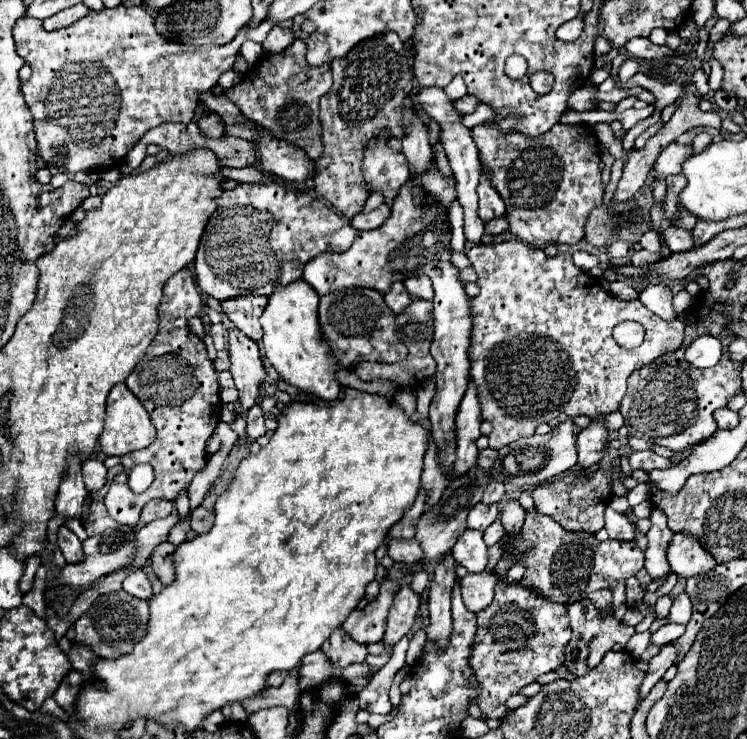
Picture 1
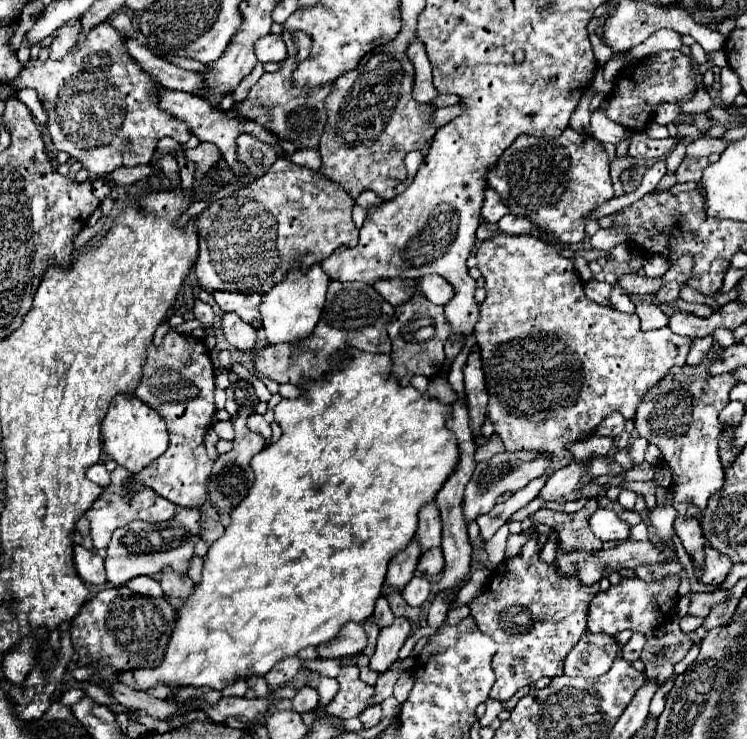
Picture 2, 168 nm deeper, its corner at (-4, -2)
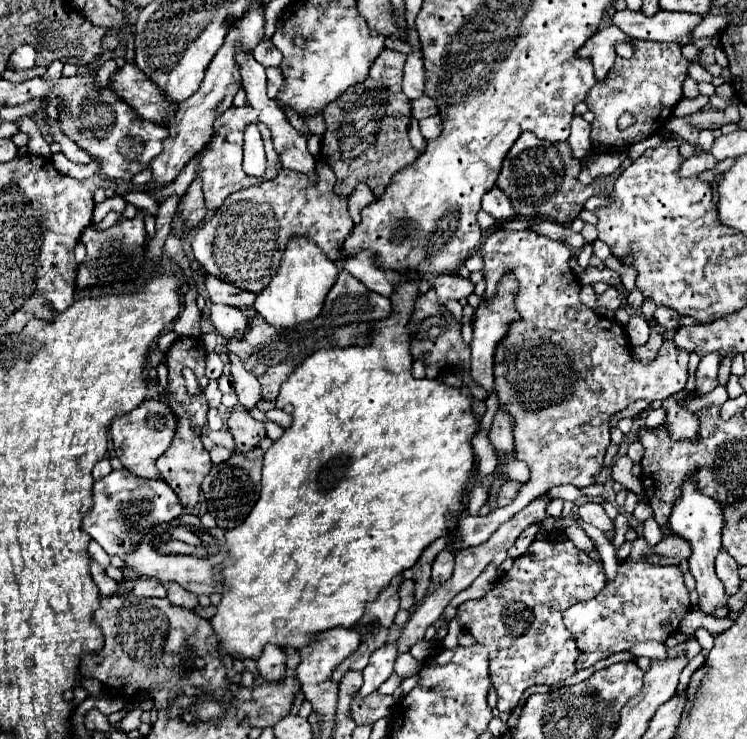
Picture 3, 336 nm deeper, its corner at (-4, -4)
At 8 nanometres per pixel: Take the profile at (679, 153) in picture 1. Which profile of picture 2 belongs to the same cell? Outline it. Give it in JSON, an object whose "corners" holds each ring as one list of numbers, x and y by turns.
{"corners":[[700,136,696,142,692,142,686,150,686,156,692,156,692,158,700,158,700,156,710,156,712,152,718,152,722,154,726,150,730,142,722,140,722,138,712,138,712,136]]}

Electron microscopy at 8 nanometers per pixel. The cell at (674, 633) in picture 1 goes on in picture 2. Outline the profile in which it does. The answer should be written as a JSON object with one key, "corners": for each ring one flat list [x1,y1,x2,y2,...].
{"corners":[[686,614,686,616,680,618,680,628,682,628,682,632,688,634,688,632,694,632,696,628,700,628,702,622,704,622,704,618,696,618,696,616]]}

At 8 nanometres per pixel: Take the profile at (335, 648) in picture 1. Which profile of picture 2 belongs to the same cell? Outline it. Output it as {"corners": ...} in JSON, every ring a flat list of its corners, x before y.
{"corners":[[344,664,338,674,338,682,340,682,340,692,324,708,324,712,346,720,346,718,360,716,362,710,372,706,370,698,374,696,374,686,358,678,358,666]]}

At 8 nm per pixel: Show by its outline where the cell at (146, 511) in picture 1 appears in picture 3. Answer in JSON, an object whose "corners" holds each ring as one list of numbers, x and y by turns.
{"corners":[[118,470,110,472,104,480,98,480,92,490,94,504,92,508,84,514,82,526,84,532,90,534,92,540,96,540,110,556,124,556,124,552,130,552,136,548,136,534,142,534,144,530,170,522,182,514,182,504,178,496,164,484,164,480,144,480,136,478,128,470]]}

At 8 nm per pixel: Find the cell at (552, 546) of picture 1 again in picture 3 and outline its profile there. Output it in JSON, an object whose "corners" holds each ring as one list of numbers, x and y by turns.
{"corners":[[670,536,670,538,664,538,662,542,658,542,656,546,652,546,652,552,658,554,658,556,676,556,680,560,688,558,688,542,686,540,678,540,678,536]]}

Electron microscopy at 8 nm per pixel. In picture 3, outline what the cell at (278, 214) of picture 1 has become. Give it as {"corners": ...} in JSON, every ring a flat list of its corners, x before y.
{"corners":[[316,164,316,182,306,174,282,168,274,180,264,180,252,188,234,192,216,214,198,228,192,250,206,274,216,276,240,290,260,294,280,268,286,244,294,236,314,240,318,248,336,260,340,246,352,234,354,222,348,216,348,198,334,192,336,176,328,164]]}

